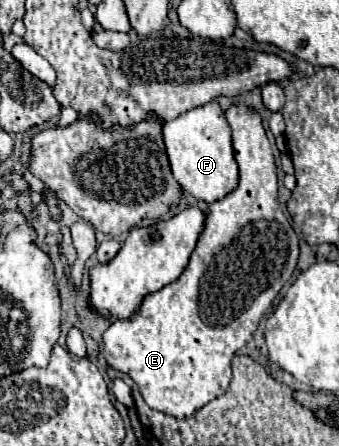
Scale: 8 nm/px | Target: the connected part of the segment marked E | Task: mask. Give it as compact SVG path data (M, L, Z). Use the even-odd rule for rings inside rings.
M231 106L227 110L227 120L233 128L233 150L239 164L237 188L209 204L205 228L183 274L159 292L149 294L131 322L115 320L103 332L103 356L107 364L131 376L149 408L173 418L189 418L207 402L225 394L231 380L233 354L253 338L261 316L291 278L299 256L299 238L279 210L277 168L261 116L247 106Z

